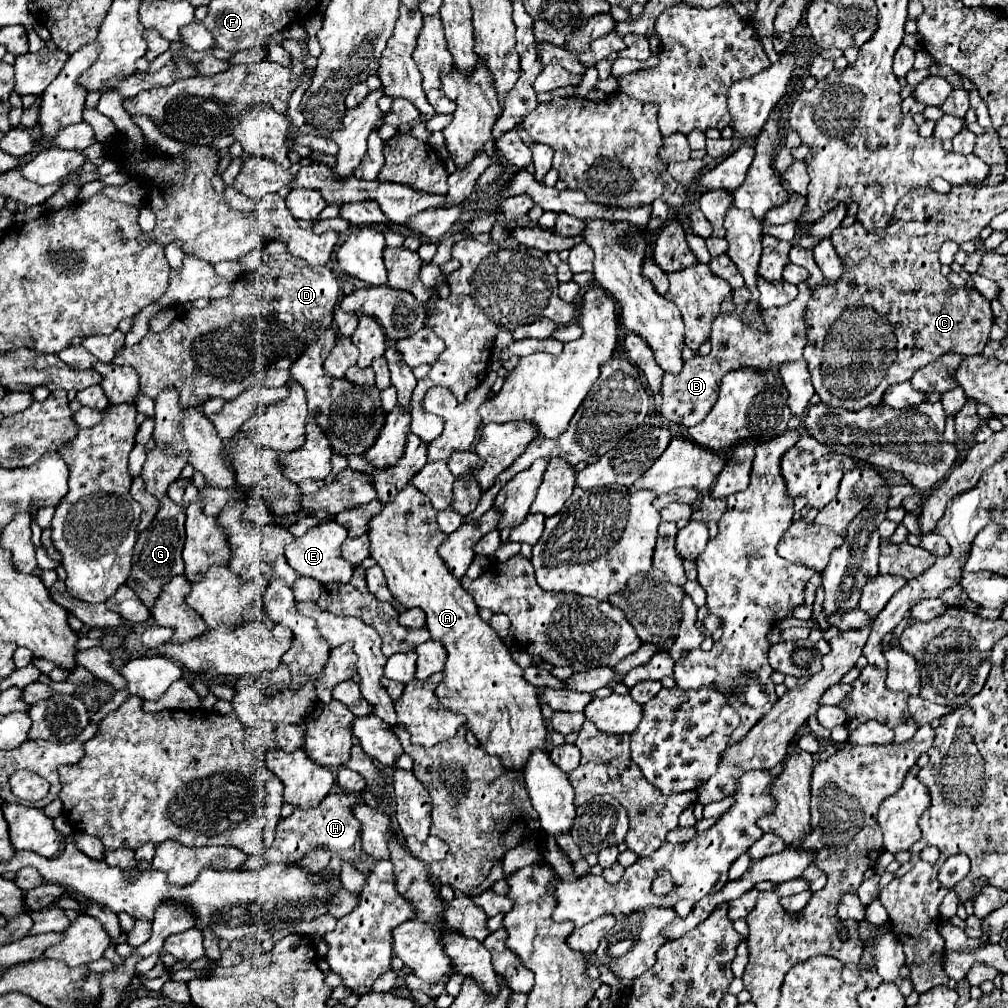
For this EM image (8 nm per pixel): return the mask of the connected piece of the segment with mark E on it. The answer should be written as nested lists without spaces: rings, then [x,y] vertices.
[[[336,521],[312,527],[306,531],[306,535],[294,539],[288,547],[286,547],[286,559],[288,565],[300,575],[300,577],[310,577],[316,579],[318,583],[326,585],[326,583],[348,583],[352,579],[354,573],[354,565],[348,563],[342,553],[340,553],[340,545],[346,539],[346,529],[342,525],[338,525]]]

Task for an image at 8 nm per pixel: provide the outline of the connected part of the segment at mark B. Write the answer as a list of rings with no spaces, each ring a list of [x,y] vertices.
[[[806,281],[798,283],[798,297],[792,303],[788,303],[784,307],[760,309],[760,319],[764,323],[764,329],[760,331],[760,329],[746,325],[740,319],[744,313],[744,307],[748,305],[750,291],[746,287],[734,289],[732,299],[734,299],[736,309],[730,315],[720,313],[712,323],[712,335],[710,335],[712,351],[710,351],[710,355],[706,355],[706,357],[696,355],[694,359],[686,361],[678,375],[664,375],[664,381],[662,381],[662,399],[664,399],[662,415],[668,421],[678,423],[682,427],[698,425],[712,411],[712,407],[718,399],[720,379],[728,371],[752,367],[756,371],[772,371],[774,375],[778,375],[782,363],[800,359],[802,349],[808,343],[808,337],[806,337],[808,327],[806,327],[804,311],[806,311],[806,303],[810,297],[812,297],[810,285]]]

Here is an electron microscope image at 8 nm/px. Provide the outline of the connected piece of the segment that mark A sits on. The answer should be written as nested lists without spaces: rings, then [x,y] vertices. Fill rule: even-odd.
[[[412,483],[396,495],[392,503],[368,523],[370,555],[378,561],[392,595],[408,609],[418,607],[426,613],[426,629],[432,639],[440,641],[448,651],[444,663],[444,679],[436,687],[442,707],[464,713],[470,731],[490,755],[498,755],[508,769],[522,769],[532,749],[546,745],[546,727],[536,699],[536,687],[524,677],[514,663],[508,647],[498,633],[480,619],[474,599],[464,591],[446,563],[438,555],[438,547],[446,539],[436,525],[436,509],[428,497],[420,495]]]

